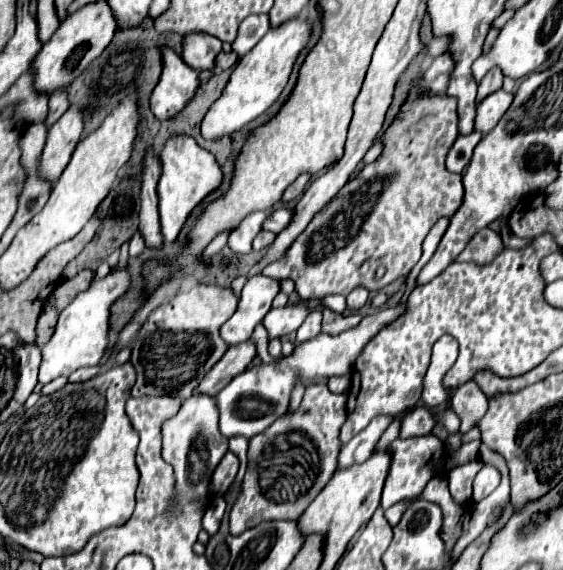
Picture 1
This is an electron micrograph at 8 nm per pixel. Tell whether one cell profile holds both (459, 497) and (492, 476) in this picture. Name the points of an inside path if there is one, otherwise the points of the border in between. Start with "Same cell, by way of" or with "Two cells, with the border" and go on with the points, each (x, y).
Two cells, with the border (473, 503), (472, 486), (474, 483), (474, 478), (475, 475), (478, 472), (480, 472), (480, 470), (483, 468), (484, 461)

